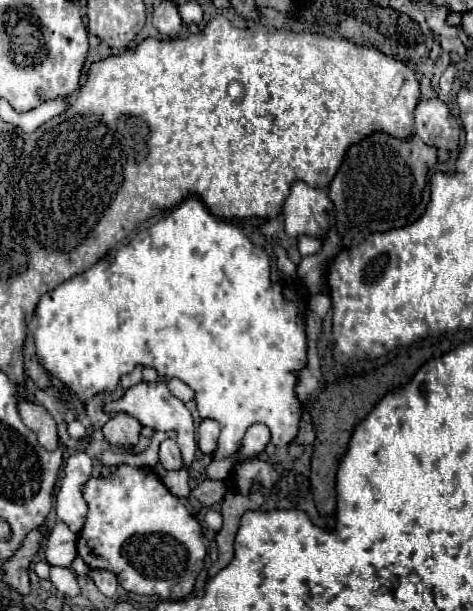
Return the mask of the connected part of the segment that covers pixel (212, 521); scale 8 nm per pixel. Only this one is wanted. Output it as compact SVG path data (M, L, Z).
M209 510L209 512L205 514L205 524L207 524L213 532L219 532L221 526L223 526L223 518L221 518L221 514L219 514L217 510Z

